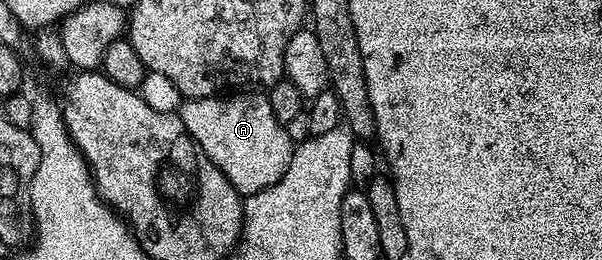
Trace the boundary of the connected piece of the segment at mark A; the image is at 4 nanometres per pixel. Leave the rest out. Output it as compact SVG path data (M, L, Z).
M238 91L233 95L191 97L181 102L183 105L180 108L180 116L190 138L200 147L200 151L204 151L204 155L208 155L208 159L212 159L212 163L216 163L216 167L220 167L228 183L232 183L232 187L236 187L236 191L243 195L259 193L275 185L284 175L284 171L288 171L295 146L286 126L273 114L269 96L262 91L246 92L250 91Z

